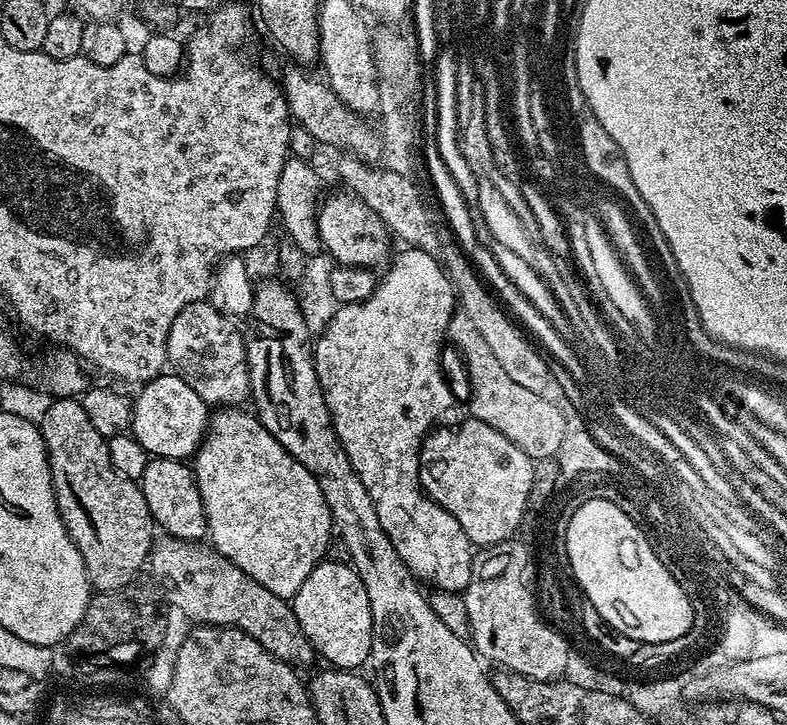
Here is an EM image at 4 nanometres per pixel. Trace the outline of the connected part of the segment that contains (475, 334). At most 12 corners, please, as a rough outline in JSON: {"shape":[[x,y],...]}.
{"shape":[[463,310],[446,336],[468,371],[471,419],[533,462],[568,436],[549,397],[518,386]]}

